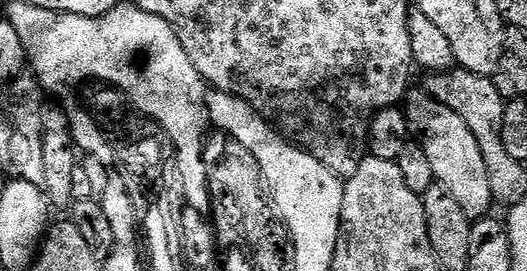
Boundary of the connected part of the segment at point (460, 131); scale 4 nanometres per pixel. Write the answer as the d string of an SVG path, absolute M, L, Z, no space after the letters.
M425 91L411 92L405 98L404 108L410 124L413 140L424 147L424 155L428 155L428 164L432 167L432 175L437 184L448 187L452 191L456 203L464 207L464 215L471 219L485 217L491 212L490 205L495 204L494 189L490 179L490 167L487 165L482 150L483 142L444 103L431 97Z

